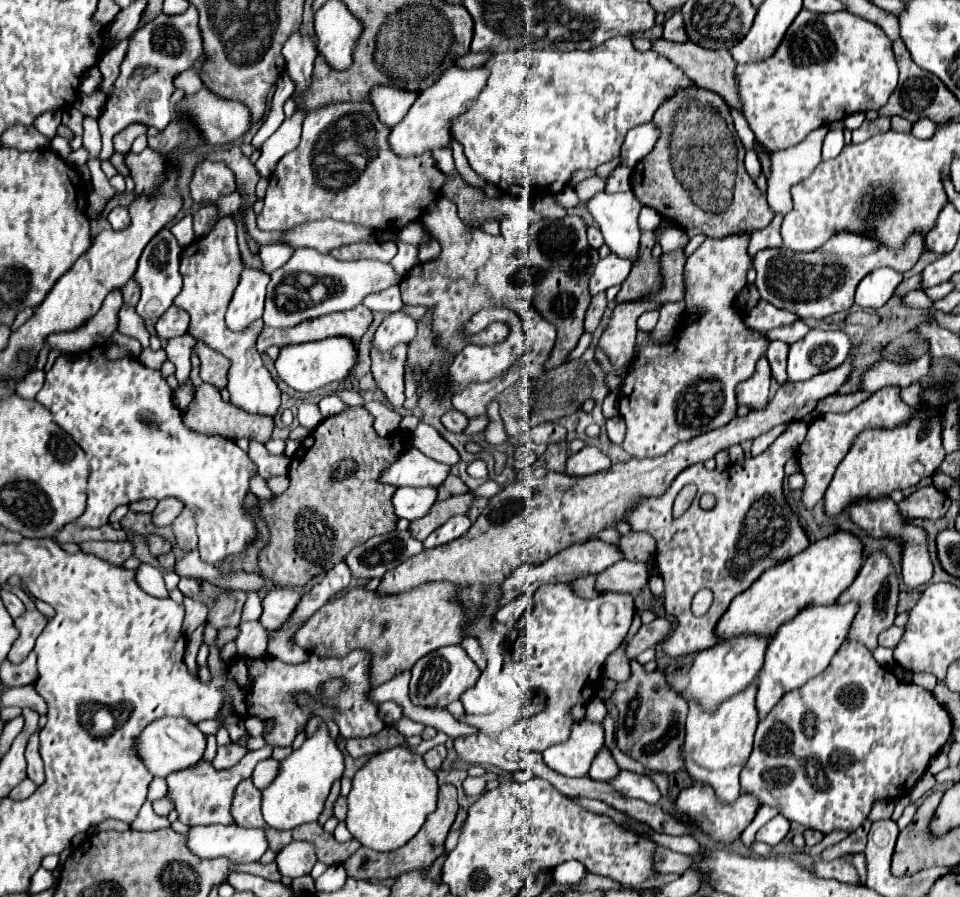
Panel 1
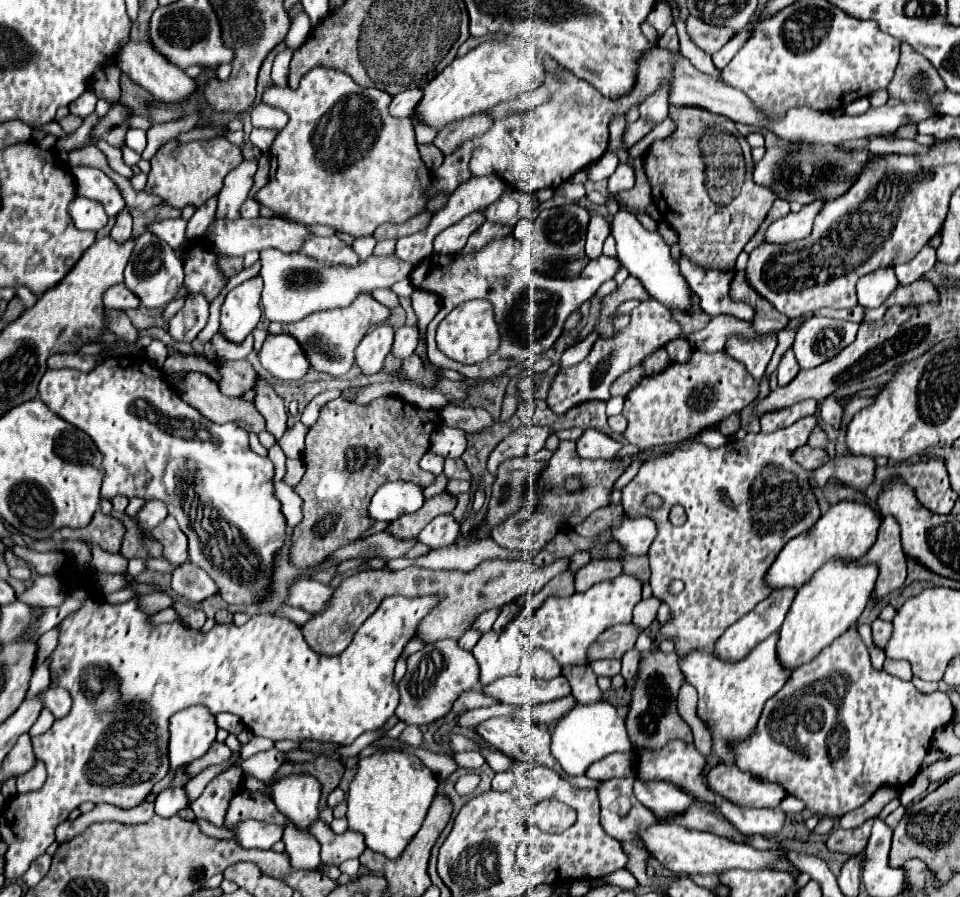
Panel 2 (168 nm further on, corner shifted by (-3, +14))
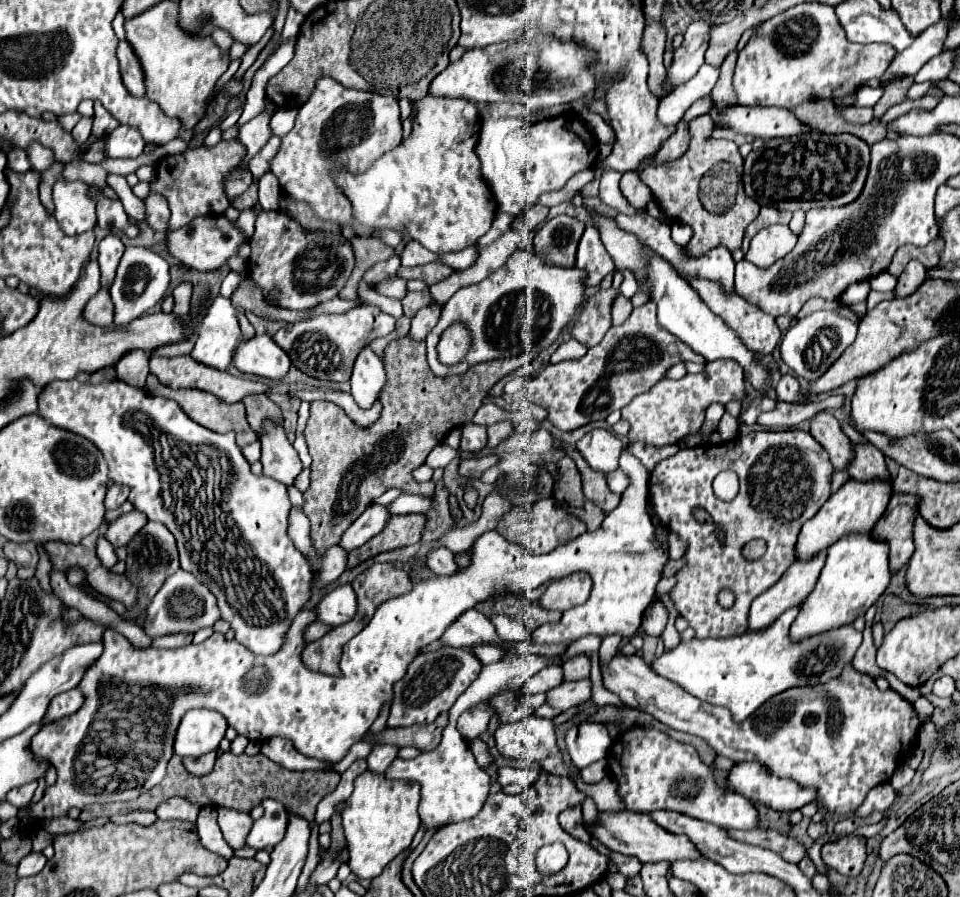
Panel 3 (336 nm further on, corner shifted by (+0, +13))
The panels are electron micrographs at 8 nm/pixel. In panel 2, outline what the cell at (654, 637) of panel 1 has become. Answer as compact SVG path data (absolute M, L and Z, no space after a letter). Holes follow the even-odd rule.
M622 624L612 626L600 638L590 646L588 660L594 658L620 658L626 650L634 648L634 642L640 634L640 628L636 624Z

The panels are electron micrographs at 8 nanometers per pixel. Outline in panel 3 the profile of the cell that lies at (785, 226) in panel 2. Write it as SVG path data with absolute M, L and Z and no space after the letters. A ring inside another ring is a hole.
M771 225L761 229L753 239L745 261L757 267L771 267L777 259L785 257L797 243L797 237L787 225Z

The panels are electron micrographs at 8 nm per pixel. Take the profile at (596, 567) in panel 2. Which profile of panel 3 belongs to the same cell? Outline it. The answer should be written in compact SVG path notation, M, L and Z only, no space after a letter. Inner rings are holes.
M575 573L567 579L551 583L545 593L539 597L539 605L543 609L559 609L567 611L575 605L581 605L589 599L591 593L591 577L585 573Z

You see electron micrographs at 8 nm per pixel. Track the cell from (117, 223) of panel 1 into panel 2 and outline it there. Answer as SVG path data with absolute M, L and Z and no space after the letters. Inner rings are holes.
M126 206L118 216L116 216L116 224L110 232L110 236L118 242L124 242L132 236L132 214L130 214L130 208Z

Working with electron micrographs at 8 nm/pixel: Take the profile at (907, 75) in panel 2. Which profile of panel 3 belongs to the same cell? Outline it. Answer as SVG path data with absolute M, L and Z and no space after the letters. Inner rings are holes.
M905 77L905 79L897 79L893 83L885 85L885 95L879 99L879 103L875 105L875 119L881 119L885 115L885 111L901 101L905 101L905 93L911 87L913 77Z

